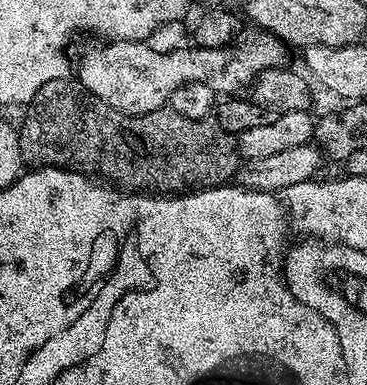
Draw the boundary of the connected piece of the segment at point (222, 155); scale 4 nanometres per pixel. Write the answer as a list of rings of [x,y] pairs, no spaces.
[[[63,77],[42,84],[27,103],[24,123],[18,126],[21,160],[25,167],[53,166],[59,170],[73,170],[121,192],[138,194],[209,190],[235,179],[236,169],[242,161],[237,139],[217,126],[215,121],[186,120],[186,116],[178,116],[171,108],[161,108],[149,114],[123,114],[98,100],[98,96],[85,90],[79,81],[68,81]]]

